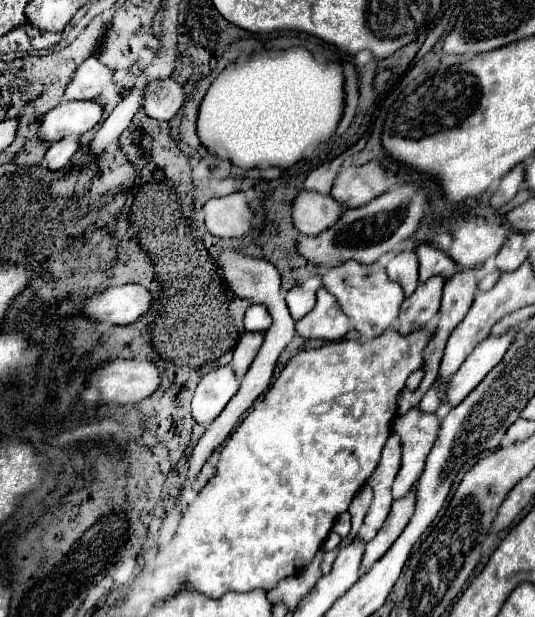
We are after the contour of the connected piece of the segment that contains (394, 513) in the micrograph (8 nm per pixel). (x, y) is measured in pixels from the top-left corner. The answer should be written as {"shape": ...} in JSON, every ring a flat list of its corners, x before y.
{"shape":[[413,486,409,490,409,494,405,494,399,500,393,500,391,512,389,512,383,528,377,532,377,536,373,538,373,542,369,542,365,546,363,570,367,570,373,562,377,562,377,558,381,558,389,550,389,546,395,542,395,538,405,530,407,522,413,516,413,510,415,510,415,500,417,500,415,492,417,492,417,488]]}

